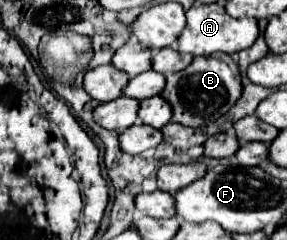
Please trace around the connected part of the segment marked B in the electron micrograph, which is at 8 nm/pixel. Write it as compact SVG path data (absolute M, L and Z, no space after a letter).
M211 54L211 58L193 58L193 62L175 74L167 74L163 94L159 94L171 104L171 114L177 124L189 128L205 128L215 122L221 114L227 114L229 108L241 96L241 74L237 62L229 54Z

